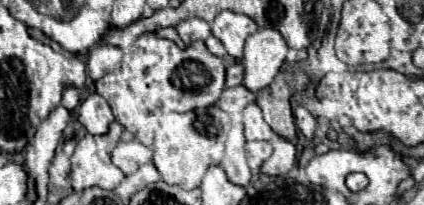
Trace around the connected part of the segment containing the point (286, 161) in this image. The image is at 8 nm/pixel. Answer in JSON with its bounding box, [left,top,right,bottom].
[260,137,296,175]

